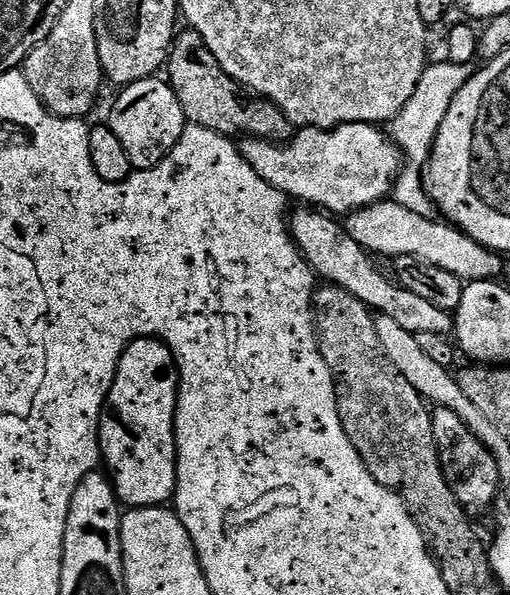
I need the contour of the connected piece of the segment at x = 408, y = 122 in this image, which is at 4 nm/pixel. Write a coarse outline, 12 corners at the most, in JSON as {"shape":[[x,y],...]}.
{"shape":[[429,63],[390,121],[402,157],[391,199],[433,215],[432,144],[472,64]]}

